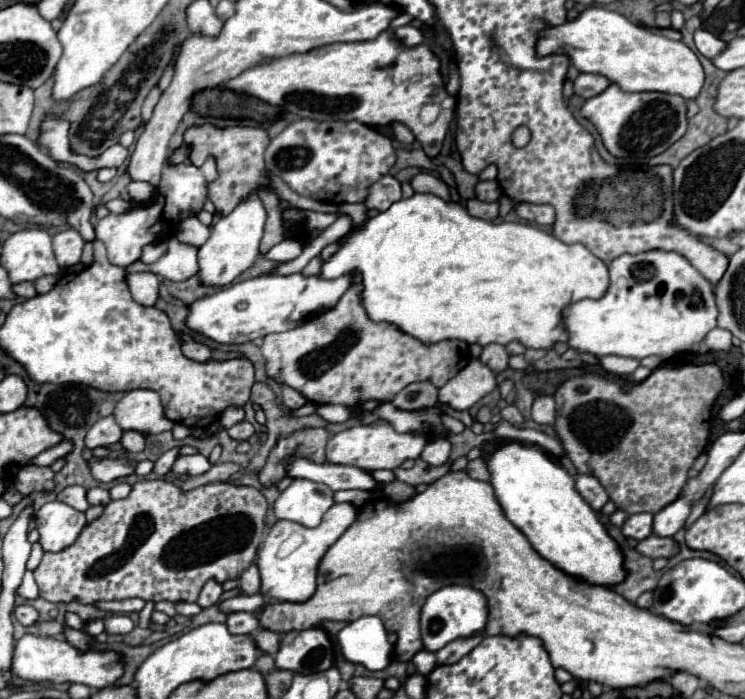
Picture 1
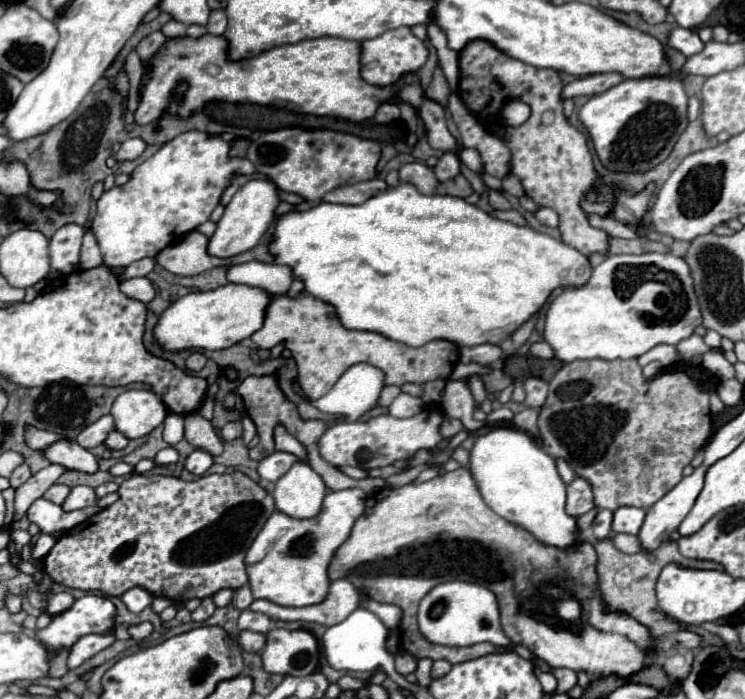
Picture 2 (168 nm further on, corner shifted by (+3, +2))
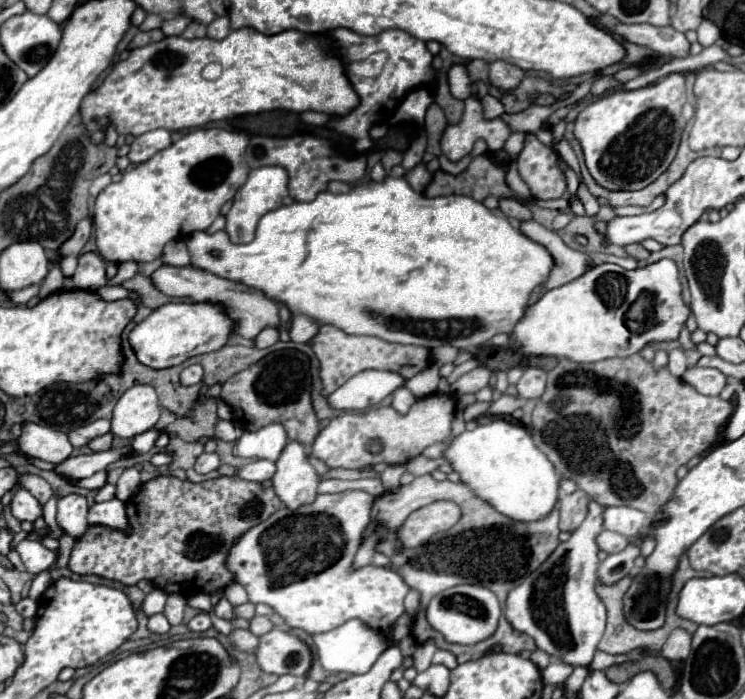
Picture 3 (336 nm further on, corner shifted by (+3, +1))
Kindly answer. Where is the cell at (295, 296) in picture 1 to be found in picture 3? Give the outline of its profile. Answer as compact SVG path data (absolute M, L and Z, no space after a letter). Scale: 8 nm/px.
M171 302L153 310L143 322L129 332L129 344L143 366L161 370L183 364L187 358L219 350L227 344L233 332L233 322L223 314L223 306L215 304L193 304L193 302Z

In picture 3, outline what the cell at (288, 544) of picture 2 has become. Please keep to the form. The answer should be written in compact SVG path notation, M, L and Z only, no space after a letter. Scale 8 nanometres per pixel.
M345 490L339 494L319 494L313 504L301 506L299 510L279 508L267 520L239 536L235 546L229 550L225 566L233 574L235 582L247 590L253 604L263 602L271 606L291 628L319 634L357 618L377 632L391 632L397 618L405 614L403 600L409 592L409 586L397 572L389 568L377 568L373 564L353 568L353 558L363 542L363 532L371 524L371 506L371 494L361 490Z

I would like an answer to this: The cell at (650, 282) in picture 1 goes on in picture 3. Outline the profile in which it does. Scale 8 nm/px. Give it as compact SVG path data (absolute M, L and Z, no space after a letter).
M663 258L661 262L637 270L625 270L617 264L601 264L555 290L547 290L535 304L527 306L523 318L509 332L509 348L533 356L561 356L573 362L599 362L615 356L631 356L647 342L679 338L679 330L687 316L689 306L681 298L679 270L673 260Z

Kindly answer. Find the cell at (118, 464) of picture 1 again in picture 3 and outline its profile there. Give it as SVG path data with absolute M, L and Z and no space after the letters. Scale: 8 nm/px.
M23 422L23 430L19 436L19 448L33 458L41 458L53 464L59 464L71 456L71 442L67 434L59 430L51 430L47 426L39 426L35 422Z

